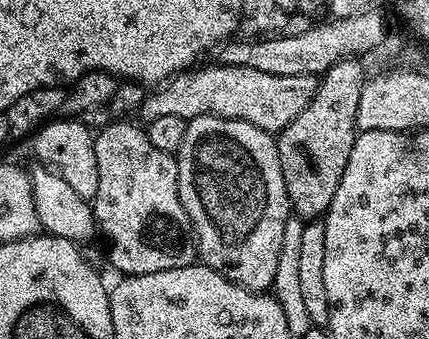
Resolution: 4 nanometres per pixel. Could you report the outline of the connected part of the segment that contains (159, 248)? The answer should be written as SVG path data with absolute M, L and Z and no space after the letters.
M114 121L97 130L94 139L96 163L100 167L100 187L96 187L96 195L92 198L96 229L110 244L111 267L119 269L122 275L148 275L152 271L188 267L196 261L194 231L184 211L184 203L180 203L175 154L158 150L152 139L148 139L145 128L138 125L130 121Z

